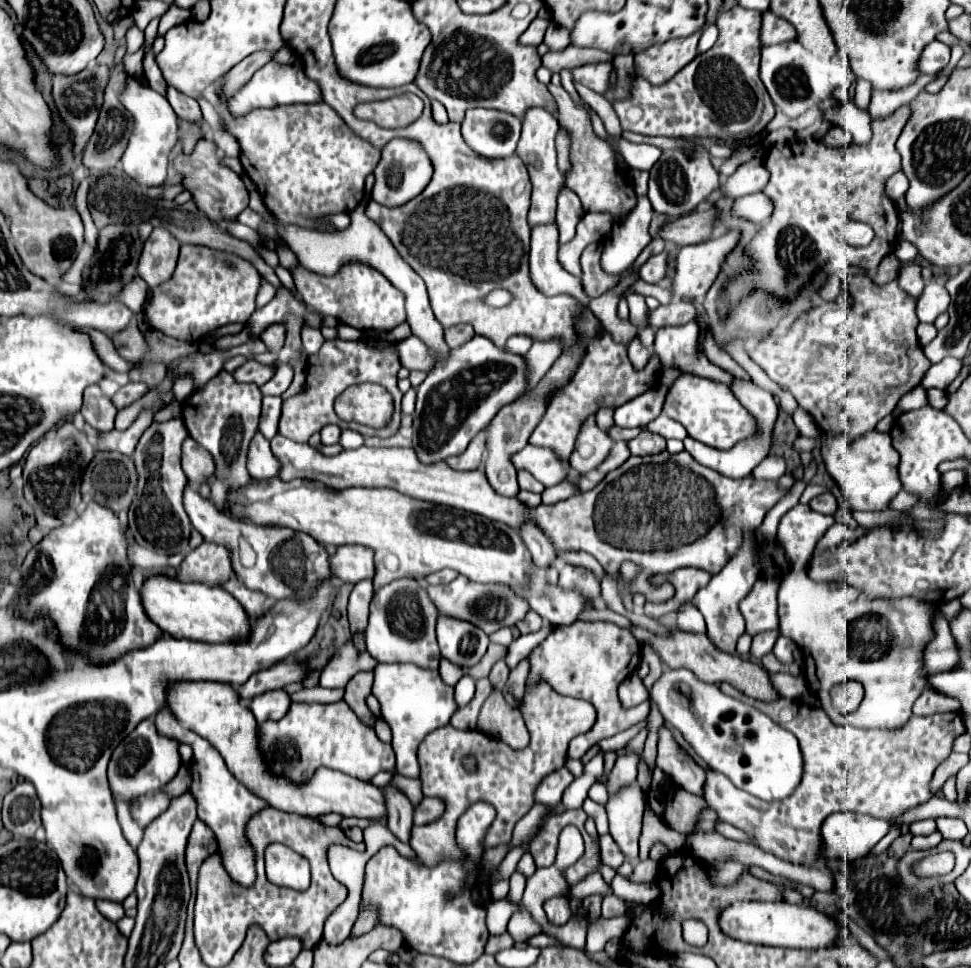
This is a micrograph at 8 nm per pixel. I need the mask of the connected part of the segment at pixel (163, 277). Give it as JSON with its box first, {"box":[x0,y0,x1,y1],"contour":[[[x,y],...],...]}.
{"box":[138,228,180,288],"contour":[[[154,228],[148,240],[144,242],[144,250],[138,262],[138,276],[150,286],[156,288],[166,282],[178,260],[180,242],[164,228]]]}

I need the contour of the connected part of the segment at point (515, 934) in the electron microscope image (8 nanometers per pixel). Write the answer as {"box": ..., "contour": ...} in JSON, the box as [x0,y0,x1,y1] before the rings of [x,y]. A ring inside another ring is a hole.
{"box":[508,906,542,942],"contour":[[[520,906],[520,910],[514,912],[508,922],[508,932],[516,942],[526,942],[536,934],[542,934],[542,926],[532,918],[532,914],[524,906]]]}

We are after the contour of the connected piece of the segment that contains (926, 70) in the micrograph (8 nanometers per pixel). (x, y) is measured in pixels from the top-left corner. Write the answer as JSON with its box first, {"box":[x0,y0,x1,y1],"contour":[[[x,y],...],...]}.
{"box":[918,40,950,74],"contour":[[[934,40],[930,42],[918,60],[918,72],[920,74],[936,74],[950,62],[950,46]]]}

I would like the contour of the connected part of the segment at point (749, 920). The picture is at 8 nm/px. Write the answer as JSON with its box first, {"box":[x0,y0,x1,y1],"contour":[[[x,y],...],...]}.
{"box":[718,902,840,948],"contour":[[[732,902],[720,912],[718,926],[726,936],[734,940],[764,944],[764,946],[786,946],[786,948],[824,948],[838,940],[840,924],[814,908],[796,906],[788,902]]]}

